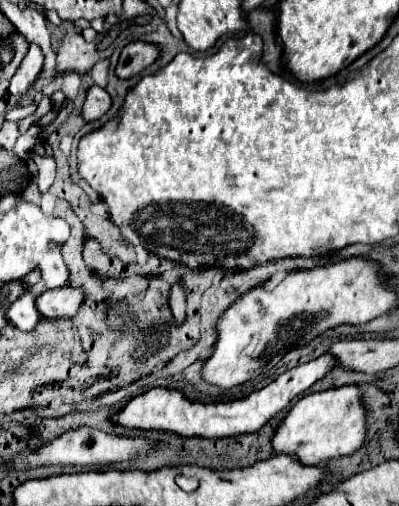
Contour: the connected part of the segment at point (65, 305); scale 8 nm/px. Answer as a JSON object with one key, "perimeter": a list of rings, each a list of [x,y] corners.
{"perimeter":[[[59,287],[55,291],[43,291],[35,299],[35,307],[41,317],[57,319],[57,317],[75,317],[83,303],[83,291],[75,287]]]}

